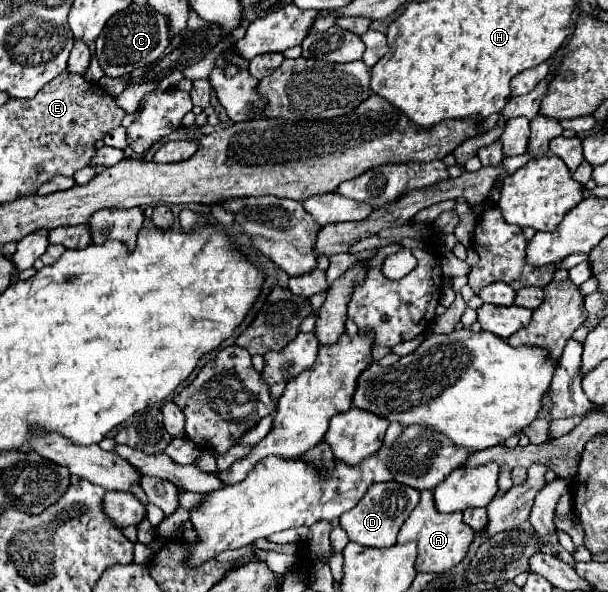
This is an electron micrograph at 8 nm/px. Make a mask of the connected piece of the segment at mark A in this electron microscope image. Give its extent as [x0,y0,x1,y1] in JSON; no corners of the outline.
[398,489,474,573]

